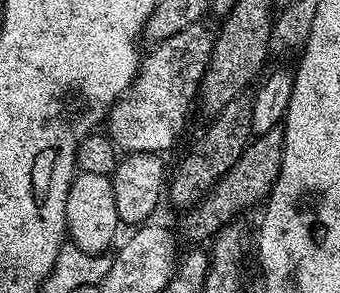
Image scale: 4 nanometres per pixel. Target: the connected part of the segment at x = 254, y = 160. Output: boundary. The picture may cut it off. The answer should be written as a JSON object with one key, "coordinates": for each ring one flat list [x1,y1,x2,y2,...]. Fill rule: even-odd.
{"coordinates":[[280,124,273,127,273,131,258,134,247,146,241,159,237,159,237,163,233,163,226,175,213,184,209,194,180,216,181,229,187,238,206,242,214,237,221,227,236,220,241,215,239,213,255,205,260,206,267,199,281,171,285,133,284,126]]}

